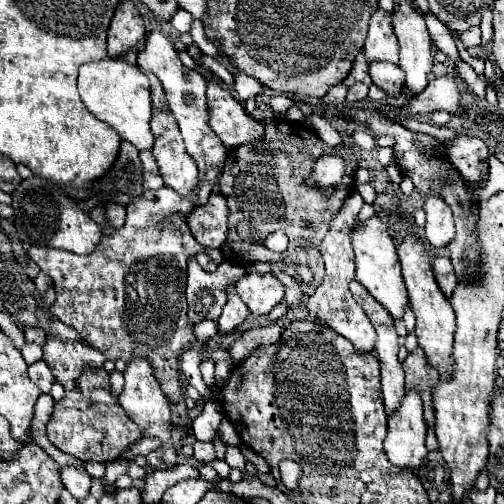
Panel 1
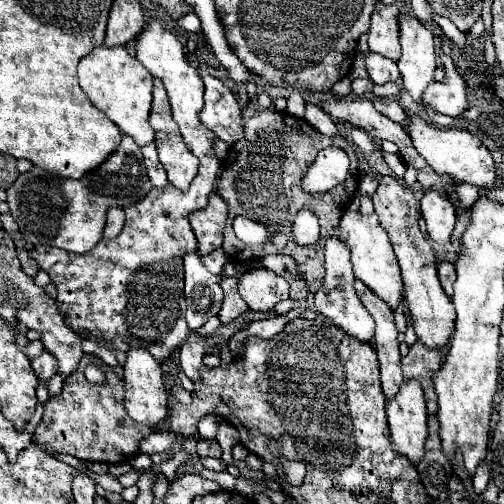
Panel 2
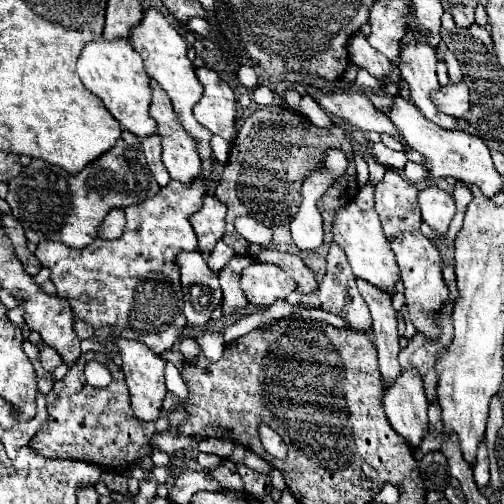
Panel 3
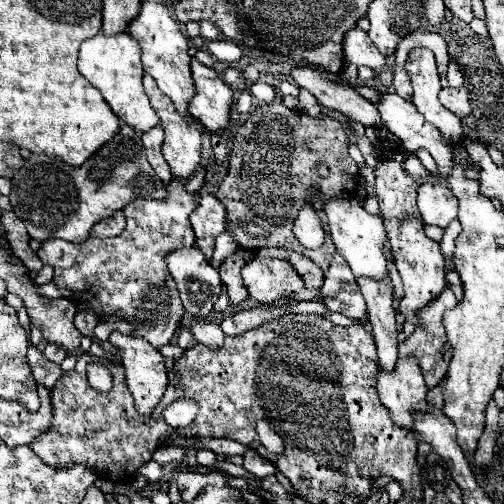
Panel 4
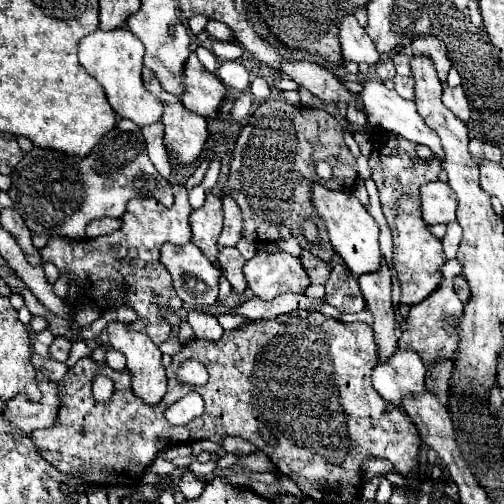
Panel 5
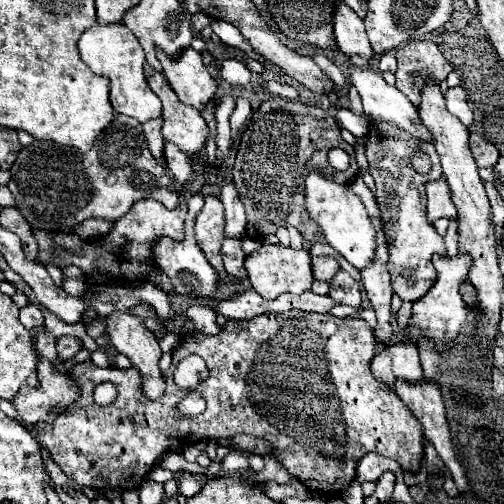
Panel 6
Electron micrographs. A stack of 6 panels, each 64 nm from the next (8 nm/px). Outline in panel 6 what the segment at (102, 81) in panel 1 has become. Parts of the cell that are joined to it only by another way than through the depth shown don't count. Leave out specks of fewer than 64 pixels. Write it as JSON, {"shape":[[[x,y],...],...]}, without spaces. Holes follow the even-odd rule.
{"shape":[[[122,22],[106,26],[94,24],[80,36],[78,48],[80,48],[80,58],[84,60],[84,64],[88,64],[92,72],[110,78],[110,102],[116,112],[136,118],[138,122],[146,122],[162,114],[160,98],[148,88],[148,82],[142,72],[146,60],[144,50],[126,24]]]}

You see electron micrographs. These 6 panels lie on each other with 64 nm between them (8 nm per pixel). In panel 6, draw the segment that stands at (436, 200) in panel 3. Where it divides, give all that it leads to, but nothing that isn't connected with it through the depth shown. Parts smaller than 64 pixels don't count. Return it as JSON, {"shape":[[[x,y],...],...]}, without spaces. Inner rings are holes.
{"shape":[[[444,178],[432,180],[426,184],[426,216],[430,222],[438,218],[454,218],[456,216],[456,206],[450,198],[448,184]]]}

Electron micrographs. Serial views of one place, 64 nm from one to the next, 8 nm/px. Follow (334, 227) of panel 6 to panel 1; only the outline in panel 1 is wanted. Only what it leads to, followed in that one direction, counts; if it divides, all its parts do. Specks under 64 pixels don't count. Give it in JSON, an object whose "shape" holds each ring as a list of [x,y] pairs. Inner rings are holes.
{"shape":[[[378,216],[368,218],[366,222],[358,222],[350,230],[350,240],[356,254],[356,280],[392,314],[392,318],[402,318],[402,312],[408,304],[406,286],[400,272],[400,262],[396,254],[396,242],[394,242],[394,230]]]}

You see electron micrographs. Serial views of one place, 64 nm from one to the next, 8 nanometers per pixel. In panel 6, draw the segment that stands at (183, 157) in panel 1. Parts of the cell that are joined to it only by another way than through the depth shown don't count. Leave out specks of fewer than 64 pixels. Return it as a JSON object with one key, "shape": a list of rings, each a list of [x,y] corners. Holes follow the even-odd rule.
{"shape":[[[146,64],[144,74],[150,88],[160,96],[164,104],[162,108],[164,140],[174,142],[186,154],[194,156],[196,152],[202,150],[208,138],[208,124],[204,122],[202,114],[196,108],[188,108],[184,102],[180,102],[180,98],[176,96],[176,92],[172,90],[162,72],[156,72],[150,64]]]}

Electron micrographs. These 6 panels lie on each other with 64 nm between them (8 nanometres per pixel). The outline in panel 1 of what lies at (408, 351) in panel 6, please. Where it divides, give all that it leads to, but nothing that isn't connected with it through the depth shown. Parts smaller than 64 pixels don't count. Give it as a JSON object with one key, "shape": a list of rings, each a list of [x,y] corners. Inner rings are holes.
{"shape":[[[406,390],[400,408],[396,408],[392,416],[388,416],[388,436],[384,440],[388,460],[396,466],[416,470],[428,454],[424,440],[426,422],[422,416],[420,392]]]}

